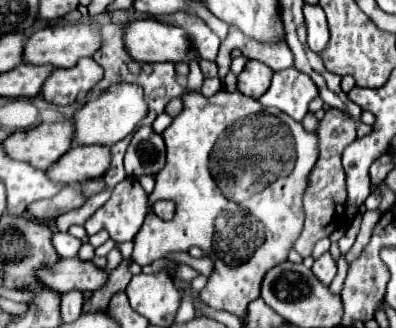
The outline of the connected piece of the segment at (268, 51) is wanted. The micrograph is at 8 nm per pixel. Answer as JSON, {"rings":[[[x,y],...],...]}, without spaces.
{"rings":[[[230,27],[230,33],[226,37],[226,41],[220,45],[220,53],[216,57],[218,69],[220,69],[220,79],[224,79],[224,75],[230,69],[230,51],[238,47],[242,51],[244,57],[248,59],[256,59],[266,63],[270,69],[280,71],[280,69],[288,69],[292,67],[292,53],[288,51],[286,43],[278,43],[278,45],[260,45],[256,41],[244,39],[244,35],[240,35],[240,31],[236,31],[236,27]]]}

